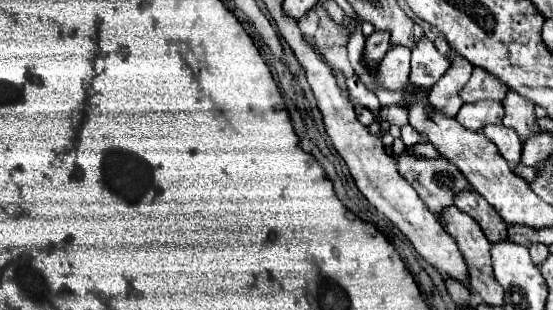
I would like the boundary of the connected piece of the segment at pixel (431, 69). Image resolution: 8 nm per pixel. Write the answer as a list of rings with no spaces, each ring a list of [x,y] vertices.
[[[422,38],[412,48],[412,72],[410,82],[416,86],[432,88],[450,68],[450,60],[442,56],[428,38]]]

